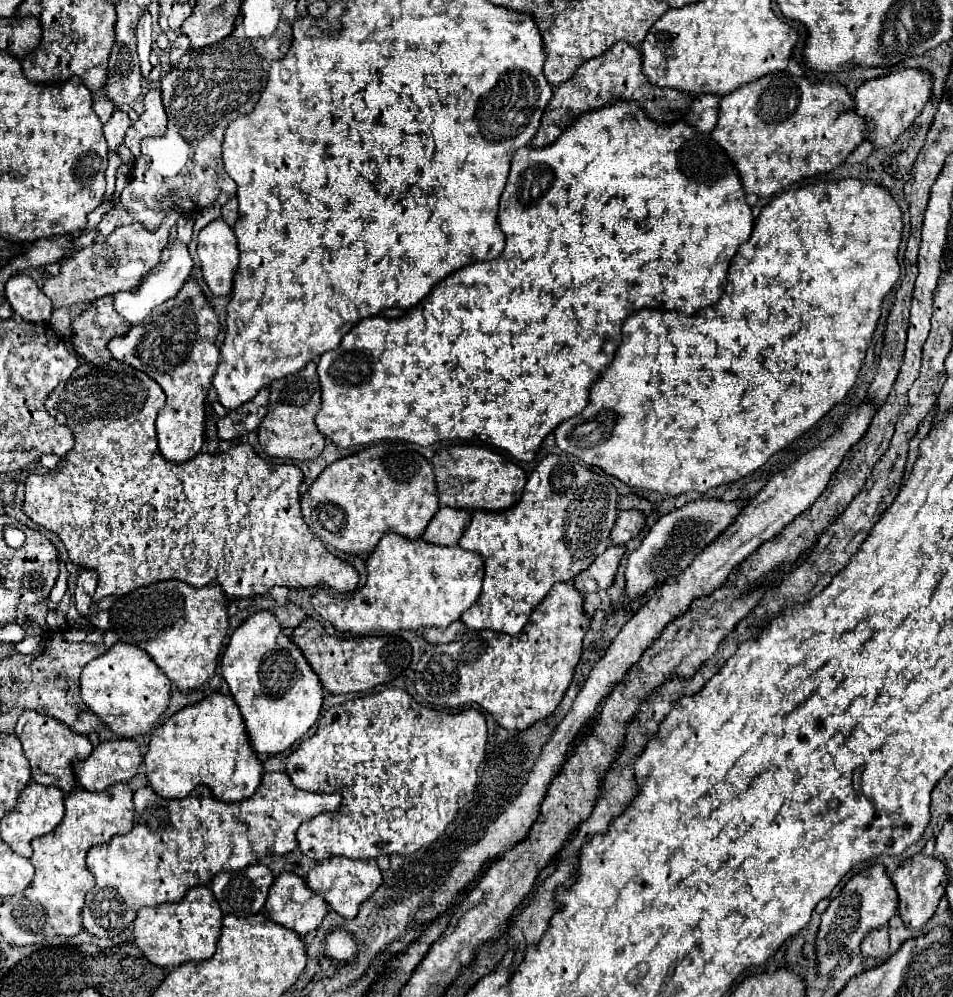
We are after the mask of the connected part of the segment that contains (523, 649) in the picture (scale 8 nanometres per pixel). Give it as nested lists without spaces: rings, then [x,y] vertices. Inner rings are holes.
[[[558,583],[558,585],[554,585],[554,589],[550,589],[550,593],[542,599],[542,603],[532,611],[526,629],[524,629],[520,635],[516,635],[516,637],[508,637],[506,633],[502,635],[502,633],[494,633],[494,631],[486,631],[486,629],[484,629],[484,631],[472,631],[472,629],[468,629],[458,641],[452,641],[452,643],[448,643],[448,645],[430,645],[430,647],[424,651],[424,655],[420,657],[420,661],[418,661],[418,669],[416,669],[416,691],[418,691],[418,693],[422,695],[422,699],[428,701],[430,705],[446,707],[446,709],[448,709],[448,707],[460,707],[460,705],[474,703],[474,705],[484,707],[484,709],[498,721],[498,725],[502,725],[504,729],[526,729],[526,727],[530,727],[534,721],[548,717],[548,715],[558,707],[558,703],[562,701],[562,695],[564,695],[564,691],[568,689],[568,685],[570,685],[570,681],[572,681],[574,667],[576,667],[578,661],[580,661],[580,655],[582,655],[582,641],[584,641],[588,629],[590,629],[590,617],[588,617],[586,611],[584,611],[584,597],[574,589],[574,585],[570,585],[570,583]]]

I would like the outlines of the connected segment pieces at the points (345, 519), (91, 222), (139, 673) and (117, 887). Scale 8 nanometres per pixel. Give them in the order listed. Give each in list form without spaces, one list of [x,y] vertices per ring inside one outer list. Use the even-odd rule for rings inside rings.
[[[398,441],[378,443],[364,451],[334,461],[316,477],[316,481],[306,489],[306,493],[302,493],[300,505],[304,521],[318,539],[322,539],[326,545],[354,555],[364,551],[370,553],[378,545],[382,535],[388,531],[400,533],[408,539],[418,539],[440,507],[438,493],[434,489],[432,465],[420,453],[408,449],[404,443]]]
[[[106,201],[106,203],[102,203],[98,209],[94,209],[94,211],[90,213],[90,217],[88,217],[88,225],[86,225],[86,229],[82,229],[82,233],[96,231],[96,225],[102,221],[102,215],[104,215],[110,207],[112,207],[112,201]]]
[[[114,643],[102,657],[92,659],[80,675],[80,695],[84,703],[120,737],[146,735],[170,703],[170,679],[154,665],[154,659],[136,645]]]
[[[264,773],[258,791],[250,799],[240,801],[240,803],[222,803],[214,799],[210,787],[206,785],[196,787],[184,799],[158,797],[154,789],[148,785],[134,793],[134,805],[136,805],[138,817],[132,831],[126,835],[112,837],[110,843],[92,847],[86,855],[88,869],[96,877],[96,889],[100,893],[98,899],[102,899],[100,903],[104,903],[104,907],[100,909],[106,909],[106,911],[112,911],[116,907],[114,903],[120,903],[118,911],[122,911],[124,901],[126,901],[124,911],[128,909],[128,911],[138,913],[138,909],[144,905],[150,905],[150,907],[160,905],[160,895],[164,895],[164,903],[176,903],[184,897],[184,893],[190,887],[208,885],[216,873],[244,869],[246,865],[252,865],[266,855],[284,855],[298,847],[296,831],[304,821],[324,811],[340,809],[340,795],[302,791],[292,785],[286,773]],[[118,873],[132,873],[132,879],[98,879],[98,875],[108,877],[108,875],[118,875]]]

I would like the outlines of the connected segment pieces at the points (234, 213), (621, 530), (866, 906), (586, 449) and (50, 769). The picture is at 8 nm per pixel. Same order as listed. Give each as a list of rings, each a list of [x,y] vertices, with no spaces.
[[[236,197],[234,199],[228,199],[228,203],[222,207],[222,219],[232,227],[238,219],[238,201]]]
[[[628,509],[628,511],[620,511],[612,533],[610,533],[610,541],[614,545],[624,545],[626,541],[634,539],[646,525],[646,517],[642,511],[638,509]]]
[[[874,865],[870,869],[860,871],[854,875],[834,897],[828,905],[828,909],[822,913],[820,929],[818,929],[818,975],[830,975],[842,959],[850,957],[852,951],[856,951],[862,943],[862,937],[870,933],[870,929],[880,929],[888,925],[890,917],[896,913],[898,907],[898,895],[896,889],[886,875],[882,865]]]
[[[848,177],[840,181],[820,181],[776,195],[760,211],[750,239],[738,247],[728,269],[728,287],[716,305],[706,307],[692,317],[684,317],[678,311],[640,309],[624,321],[622,345],[618,347],[614,361],[610,363],[606,373],[600,375],[600,379],[592,385],[590,403],[586,405],[586,409],[576,417],[570,417],[570,421],[558,425],[556,445],[562,451],[580,457],[584,463],[604,469],[630,487],[652,489],[668,495],[680,495],[686,491],[704,493],[712,487],[732,483],[754,473],[768,461],[768,457],[790,445],[796,437],[818,423],[854,387],[858,371],[866,357],[866,349],[876,331],[882,303],[900,277],[900,265],[896,257],[902,229],[904,223],[898,203],[894,201],[892,193],[876,181]]]
[[[24,711],[16,723],[14,733],[18,735],[24,755],[30,761],[32,767],[32,779],[36,783],[42,785],[54,785],[58,789],[62,789],[64,793],[70,793],[72,787],[76,787],[74,775],[72,775],[72,761],[74,759],[84,759],[92,753],[92,743],[86,735],[74,733],[70,729],[66,729],[66,725],[54,721],[52,717],[46,715],[38,715],[34,711]]]

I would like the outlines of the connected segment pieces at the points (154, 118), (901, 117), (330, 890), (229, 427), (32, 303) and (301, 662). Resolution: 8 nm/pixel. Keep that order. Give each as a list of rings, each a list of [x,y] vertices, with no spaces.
[[[150,89],[144,95],[144,113],[138,117],[138,121],[128,129],[126,133],[126,147],[132,151],[134,157],[138,157],[140,153],[140,141],[144,137],[156,137],[166,133],[166,123],[168,117],[164,113],[162,107],[162,97],[160,97],[160,89]]]
[[[902,69],[862,83],[854,93],[854,107],[856,113],[866,119],[866,141],[870,141],[876,149],[892,145],[930,101],[932,83],[932,75],[924,69]]]
[[[330,857],[326,861],[320,861],[314,865],[314,869],[310,869],[306,883],[312,891],[316,891],[318,895],[322,895],[332,909],[342,915],[344,919],[352,919],[358,913],[358,907],[362,901],[366,901],[382,883],[382,873],[376,865],[374,859],[370,861],[352,861],[348,857]]]
[[[262,389],[252,401],[234,411],[228,411],[226,417],[218,419],[216,421],[218,439],[234,439],[258,429],[268,409],[268,395],[270,395],[268,389]]]
[[[24,273],[12,275],[8,281],[8,303],[12,305],[14,313],[30,323],[50,323],[52,303],[50,299],[38,289],[36,281]]]
[[[266,609],[250,615],[230,637],[230,643],[222,657],[222,677],[230,685],[230,693],[240,707],[250,743],[256,753],[276,755],[286,751],[318,721],[324,699],[322,683],[318,683],[318,675],[314,675],[314,669],[310,669],[310,663],[300,653],[298,645],[290,641],[290,635],[284,631],[276,615]]]

